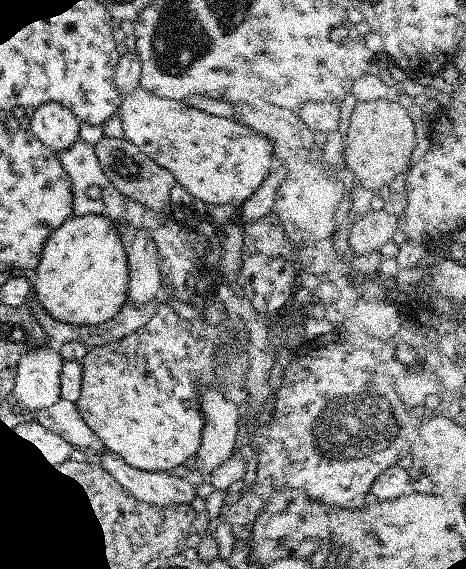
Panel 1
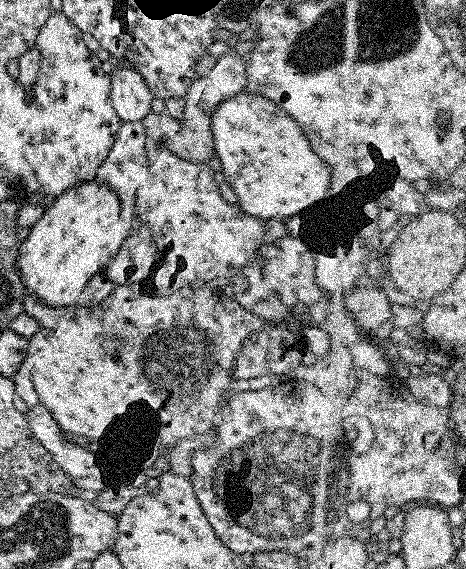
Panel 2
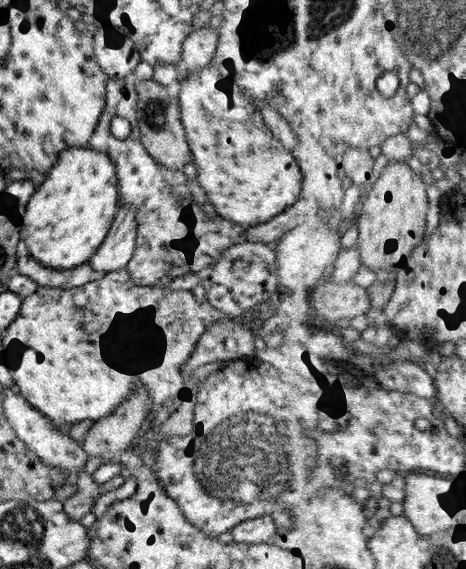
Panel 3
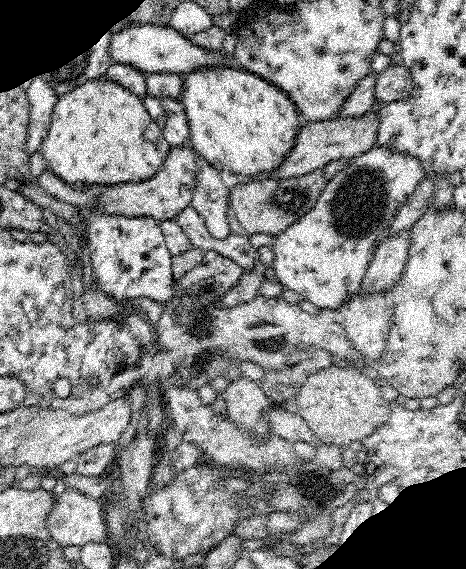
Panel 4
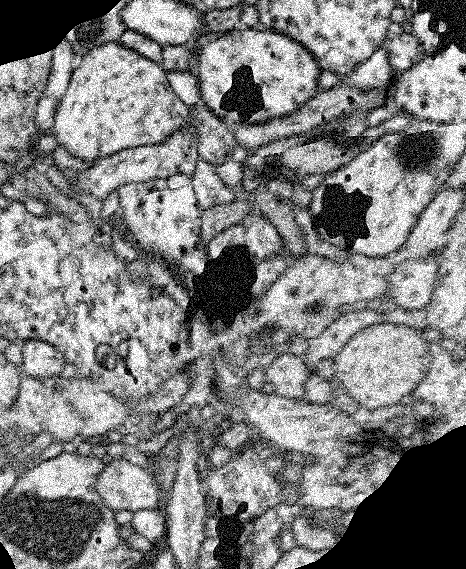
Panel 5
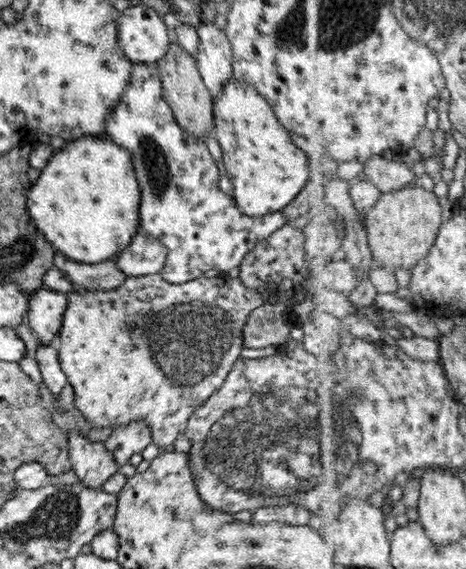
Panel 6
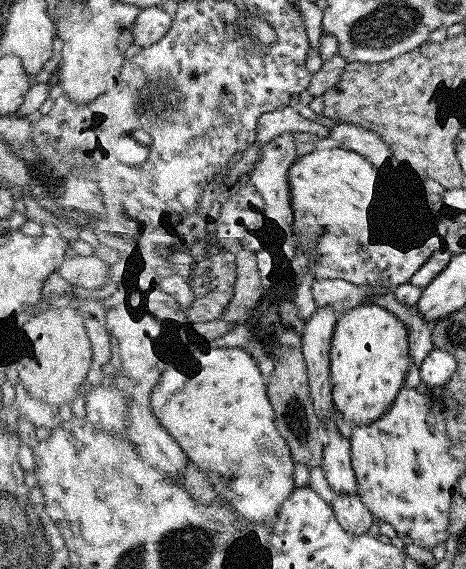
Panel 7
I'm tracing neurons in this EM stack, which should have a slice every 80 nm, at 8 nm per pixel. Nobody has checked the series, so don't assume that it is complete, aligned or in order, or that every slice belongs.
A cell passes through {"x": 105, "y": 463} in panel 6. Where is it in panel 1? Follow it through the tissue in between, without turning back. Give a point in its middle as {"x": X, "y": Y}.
{"x": 162, "y": 490}

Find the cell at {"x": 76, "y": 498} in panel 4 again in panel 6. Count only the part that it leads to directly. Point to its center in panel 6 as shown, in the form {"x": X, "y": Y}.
{"x": 444, "y": 510}

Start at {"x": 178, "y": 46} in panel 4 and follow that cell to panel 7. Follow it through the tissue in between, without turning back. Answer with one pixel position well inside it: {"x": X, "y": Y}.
{"x": 449, "y": 292}

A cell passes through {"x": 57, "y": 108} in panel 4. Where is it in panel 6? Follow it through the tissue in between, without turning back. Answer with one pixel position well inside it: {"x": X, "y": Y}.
{"x": 163, "y": 348}

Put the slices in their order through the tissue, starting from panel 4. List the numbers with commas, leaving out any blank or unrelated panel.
4, 5, 7, 1, 3, 2, 6

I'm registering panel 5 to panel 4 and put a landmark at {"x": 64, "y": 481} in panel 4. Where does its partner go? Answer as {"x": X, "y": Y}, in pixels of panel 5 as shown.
{"x": 115, "y": 447}

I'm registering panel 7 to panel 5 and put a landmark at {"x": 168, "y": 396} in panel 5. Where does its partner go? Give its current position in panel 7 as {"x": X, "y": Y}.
{"x": 77, "y": 166}

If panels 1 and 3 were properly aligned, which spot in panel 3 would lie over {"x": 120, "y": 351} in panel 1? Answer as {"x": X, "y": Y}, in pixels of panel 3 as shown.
{"x": 67, "y": 294}

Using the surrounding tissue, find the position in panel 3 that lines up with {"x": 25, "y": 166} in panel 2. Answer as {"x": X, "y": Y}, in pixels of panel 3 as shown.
{"x": 10, "y": 137}

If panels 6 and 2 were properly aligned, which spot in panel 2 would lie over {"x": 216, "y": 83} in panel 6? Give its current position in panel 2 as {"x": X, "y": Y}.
{"x": 218, "y": 109}

